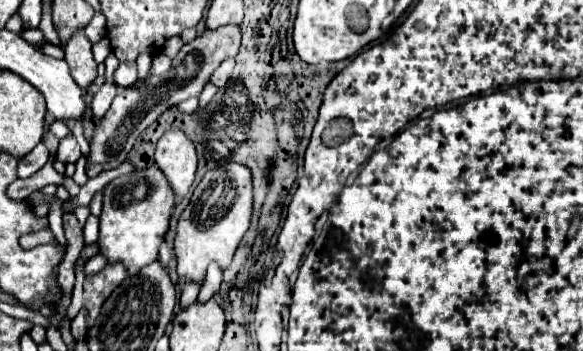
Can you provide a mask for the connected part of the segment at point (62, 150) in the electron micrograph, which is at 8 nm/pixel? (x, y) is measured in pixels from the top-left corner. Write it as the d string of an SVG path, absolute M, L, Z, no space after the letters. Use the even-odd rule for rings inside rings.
M73 134L65 136L65 138L61 140L61 144L59 144L57 160L61 160L61 162L67 164L67 162L77 162L79 156L81 156L81 152L79 152L79 144L77 144L75 136L73 136Z

